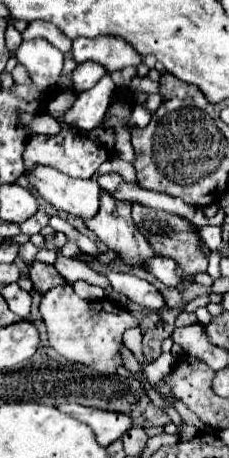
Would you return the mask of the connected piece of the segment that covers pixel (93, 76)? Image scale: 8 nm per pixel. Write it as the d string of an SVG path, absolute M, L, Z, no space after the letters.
M97 61L79 63L77 69L73 71L73 87L75 91L87 91L105 75L107 75L107 69L103 69L103 65L99 65Z

